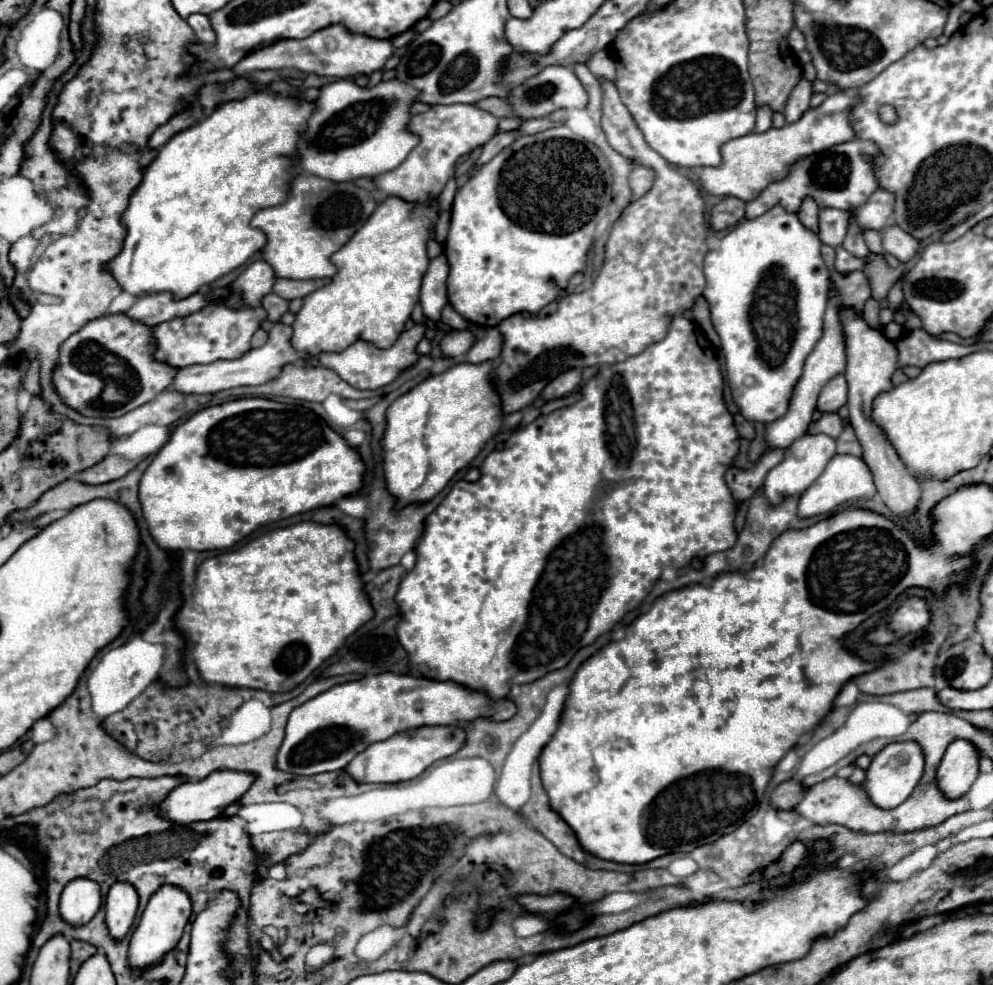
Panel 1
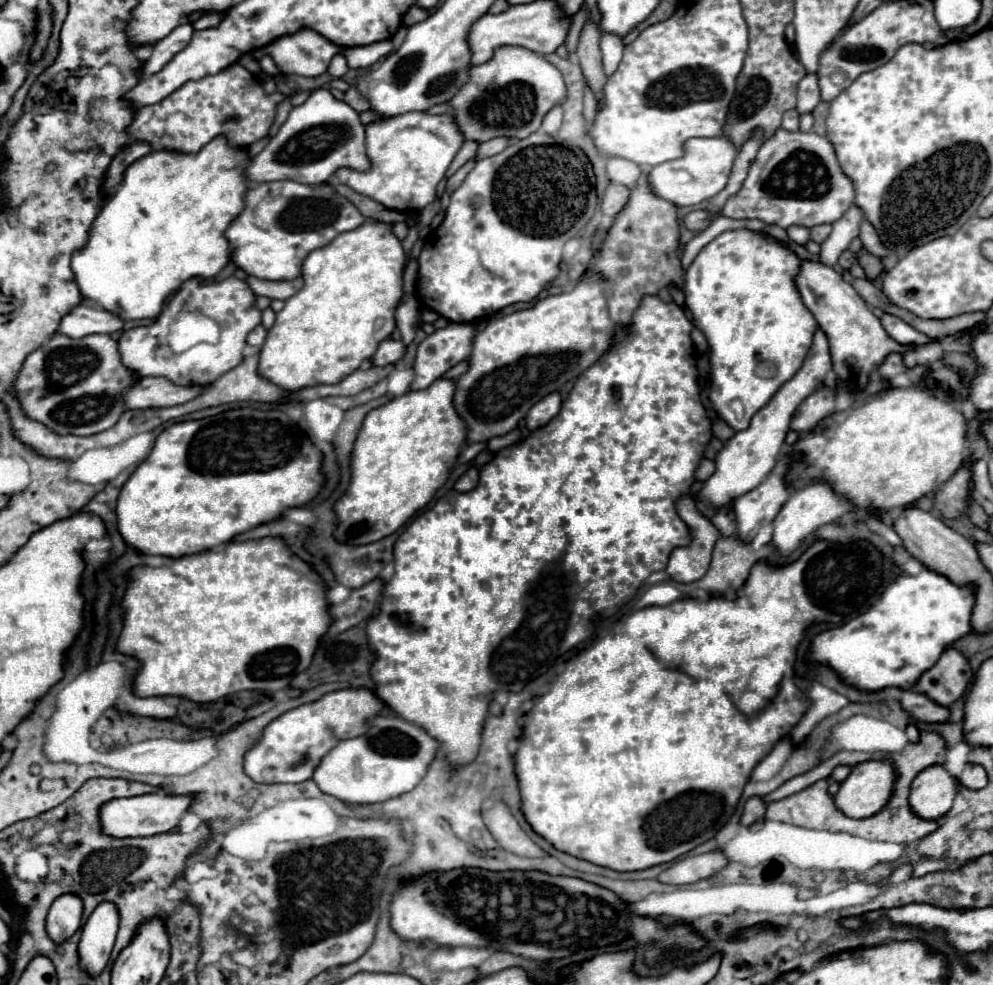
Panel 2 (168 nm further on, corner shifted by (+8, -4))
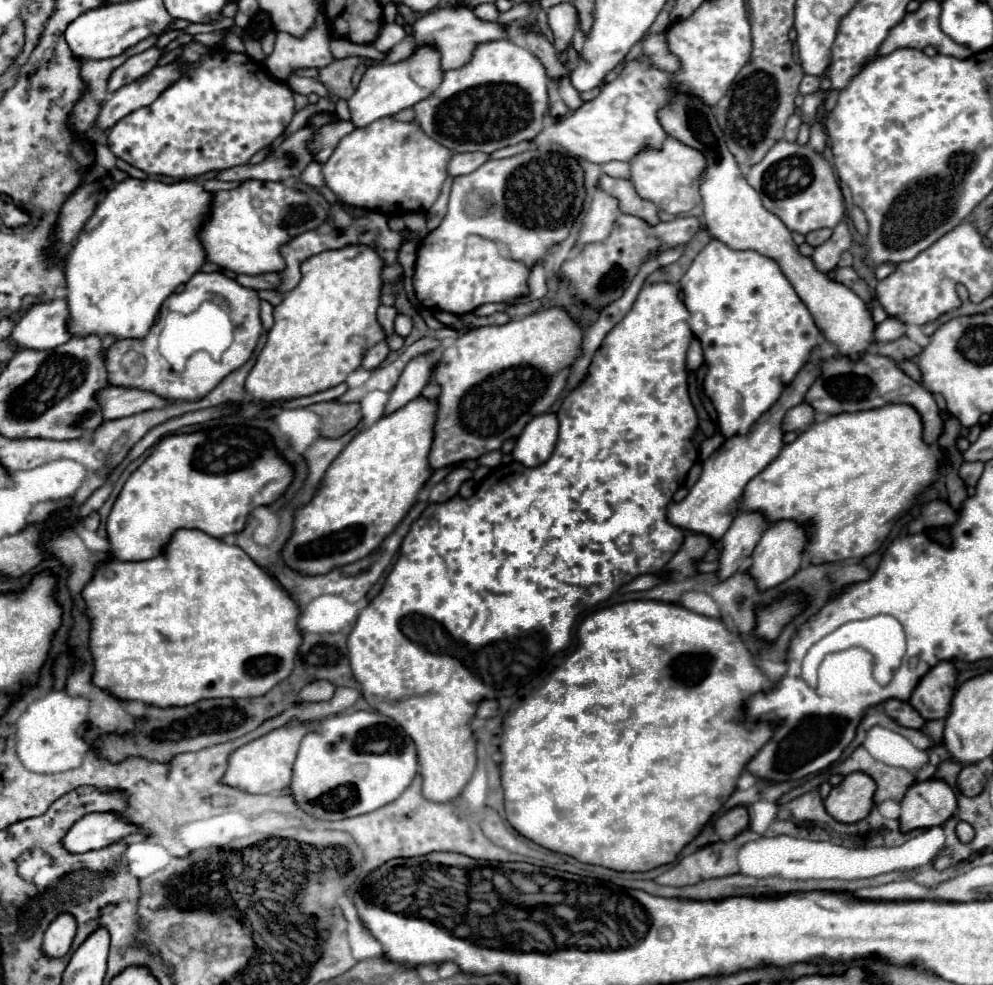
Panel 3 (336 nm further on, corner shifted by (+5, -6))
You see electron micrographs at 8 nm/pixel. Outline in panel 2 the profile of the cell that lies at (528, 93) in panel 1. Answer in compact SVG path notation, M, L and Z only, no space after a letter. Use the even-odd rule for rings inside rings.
M503 46L495 50L495 56L479 66L471 68L471 80L457 92L457 96L451 100L455 106L455 120L459 124L459 130L467 140L475 142L487 142L497 136L509 136L515 140L527 138L529 134L537 132L541 126L543 116L553 108L565 102L565 82L561 78L561 72L547 62L541 54L535 54L531 50L519 48L519 46Z

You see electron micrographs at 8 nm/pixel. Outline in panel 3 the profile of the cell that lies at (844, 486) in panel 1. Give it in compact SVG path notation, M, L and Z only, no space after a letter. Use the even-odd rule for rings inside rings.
M782 520L780 524L768 526L752 552L752 564L748 568L748 576L754 580L756 588L760 592L764 592L764 590L776 588L778 584L782 584L788 578L792 578L802 564L802 554L804 554L806 542L808 542L808 532L804 532L804 528L800 528L796 522Z

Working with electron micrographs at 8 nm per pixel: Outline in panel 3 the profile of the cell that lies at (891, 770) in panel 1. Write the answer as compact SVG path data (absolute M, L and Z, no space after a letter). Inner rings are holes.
M854 772L852 776L844 776L844 780L834 786L824 800L826 812L844 824L854 824L864 820L872 806L872 792L876 790L876 784L872 784L870 776L864 776L862 772Z

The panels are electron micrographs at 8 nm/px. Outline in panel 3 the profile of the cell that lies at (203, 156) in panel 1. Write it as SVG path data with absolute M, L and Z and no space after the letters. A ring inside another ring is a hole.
M128 178L108 190L104 200L96 206L94 214L84 224L78 240L74 242L68 260L64 264L66 278L66 302L68 302L68 334L70 336L116 336L116 338L144 338L148 336L160 304L176 290L176 286L188 282L204 260L204 248L200 248L198 232L212 194L198 182L164 184L158 180Z

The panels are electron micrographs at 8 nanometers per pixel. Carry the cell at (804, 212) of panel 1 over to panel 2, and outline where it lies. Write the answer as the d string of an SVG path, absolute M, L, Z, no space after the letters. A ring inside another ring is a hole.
M789 226L787 234L793 242L797 242L801 246L805 246L809 242L809 228L805 228L805 226Z

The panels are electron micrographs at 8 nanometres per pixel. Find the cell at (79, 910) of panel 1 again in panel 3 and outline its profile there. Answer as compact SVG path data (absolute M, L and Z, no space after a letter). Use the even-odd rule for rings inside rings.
M60 914L44 932L42 952L48 958L62 958L68 954L76 934L76 920L70 914Z

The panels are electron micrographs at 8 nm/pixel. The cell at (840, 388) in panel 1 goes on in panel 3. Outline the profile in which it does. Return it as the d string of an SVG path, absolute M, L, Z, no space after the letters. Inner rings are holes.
M798 404L796 408L790 408L782 420L782 430L784 432L792 432L798 428L806 428L810 426L814 420L814 410L808 404Z

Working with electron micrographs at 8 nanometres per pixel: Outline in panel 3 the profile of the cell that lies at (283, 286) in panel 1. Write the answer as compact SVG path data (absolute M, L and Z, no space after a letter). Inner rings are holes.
M268 272L268 274L258 274L258 276L248 276L248 274L238 274L236 282L240 282L244 288L252 290L272 290L278 286L278 274Z

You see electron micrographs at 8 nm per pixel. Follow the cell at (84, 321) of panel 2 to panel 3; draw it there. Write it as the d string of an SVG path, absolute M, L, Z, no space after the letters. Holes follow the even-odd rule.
M64 298L34 304L14 326L8 336L10 344L28 350L50 350L70 340L68 330L68 308Z

